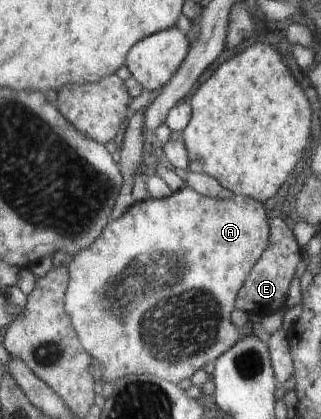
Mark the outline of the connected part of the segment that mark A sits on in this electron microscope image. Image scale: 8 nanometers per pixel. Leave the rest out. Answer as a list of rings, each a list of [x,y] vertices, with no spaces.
[[[188,186],[172,192],[168,197],[134,202],[120,219],[110,220],[110,223],[102,229],[102,235],[90,247],[86,247],[84,251],[75,255],[67,267],[69,280],[64,298],[64,309],[86,353],[89,353],[92,359],[98,359],[110,377],[120,377],[126,373],[152,374],[175,384],[180,383],[182,379],[190,379],[207,363],[216,361],[243,337],[240,331],[237,331],[236,324],[232,323],[231,313],[234,311],[240,288],[244,285],[252,267],[260,259],[262,252],[268,247],[270,237],[268,217],[265,204],[257,202],[252,197],[234,194],[232,199],[216,199],[216,197],[206,197],[206,195],[196,193]]]

